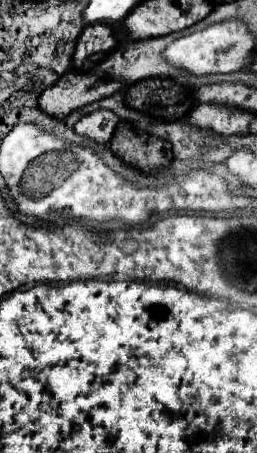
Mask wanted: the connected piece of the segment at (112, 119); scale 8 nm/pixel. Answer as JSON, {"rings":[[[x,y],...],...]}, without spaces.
{"rings":[[[95,111],[85,115],[77,125],[75,125],[75,133],[81,137],[87,137],[95,143],[107,143],[111,139],[111,133],[117,125],[117,117],[111,111]]]}

